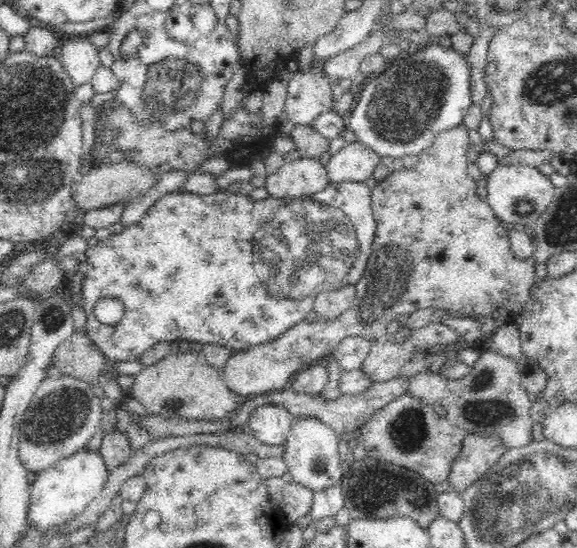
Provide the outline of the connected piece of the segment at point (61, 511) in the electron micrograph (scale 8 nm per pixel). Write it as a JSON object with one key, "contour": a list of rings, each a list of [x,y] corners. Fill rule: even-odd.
{"contour":[[[80,450],[74,455],[59,460],[47,470],[36,473],[36,480],[30,487],[28,521],[32,529],[41,532],[56,532],[63,525],[79,516],[102,491],[108,482],[110,470],[96,451]]]}

